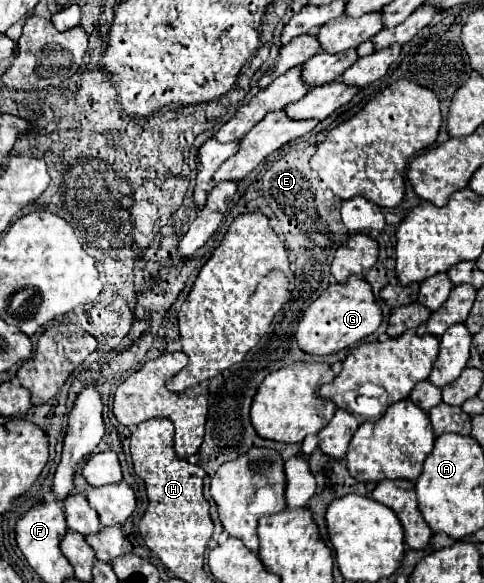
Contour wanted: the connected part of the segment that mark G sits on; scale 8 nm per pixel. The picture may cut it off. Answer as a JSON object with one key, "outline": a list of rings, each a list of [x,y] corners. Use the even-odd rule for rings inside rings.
{"outline":[[[348,278],[344,284],[332,282],[316,302],[310,304],[310,308],[300,318],[298,330],[296,330],[296,342],[302,352],[314,354],[314,356],[326,356],[340,352],[344,348],[354,346],[356,342],[368,338],[378,330],[382,322],[380,306],[372,294],[372,288],[362,278]]]}

